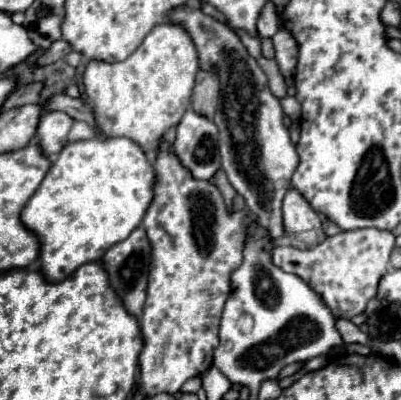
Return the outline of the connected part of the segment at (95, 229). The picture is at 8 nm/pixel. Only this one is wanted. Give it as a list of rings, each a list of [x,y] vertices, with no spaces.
[[[97,135],[87,141],[77,141],[65,145],[59,153],[57,161],[49,167],[45,179],[37,187],[37,191],[27,201],[25,209],[21,211],[21,223],[39,239],[39,259],[41,259],[41,273],[45,281],[63,281],[69,277],[77,267],[99,261],[105,251],[123,241],[131,235],[135,227],[141,225],[151,201],[153,201],[153,183],[155,171],[145,155],[145,151],[127,137],[113,137],[107,139]]]

